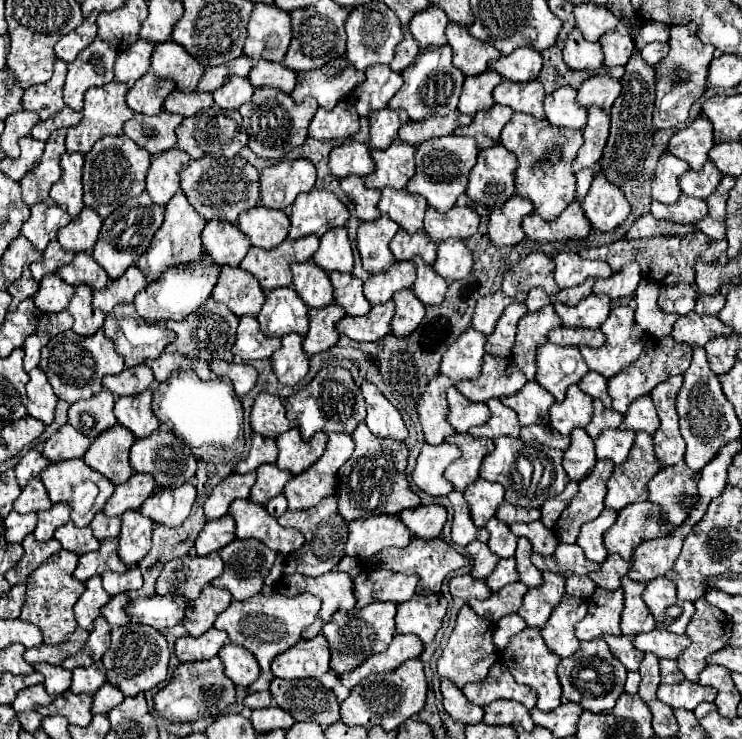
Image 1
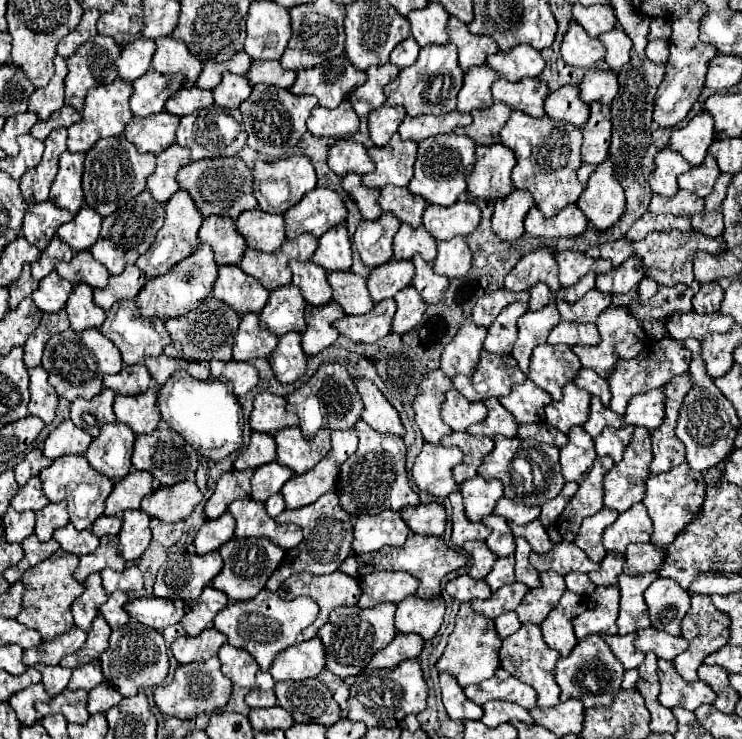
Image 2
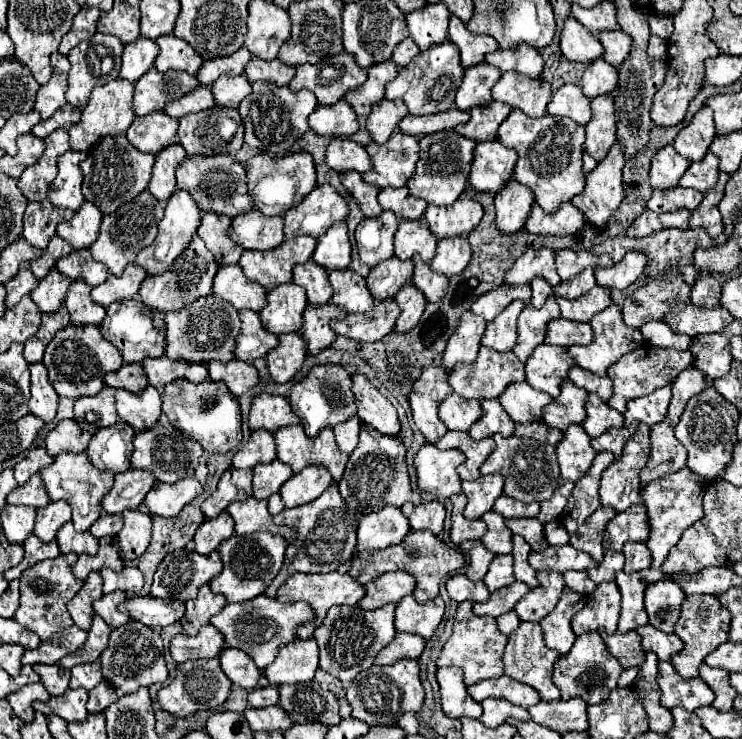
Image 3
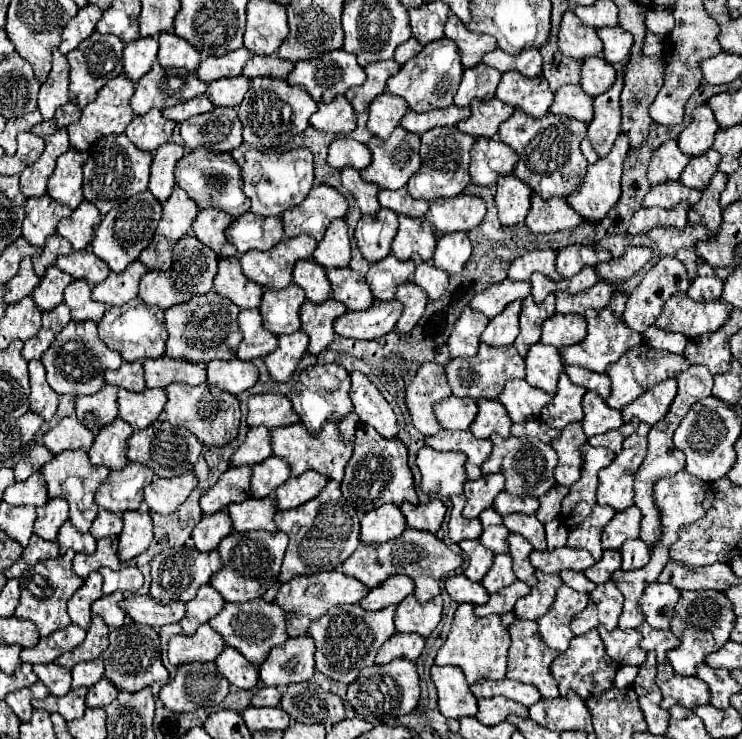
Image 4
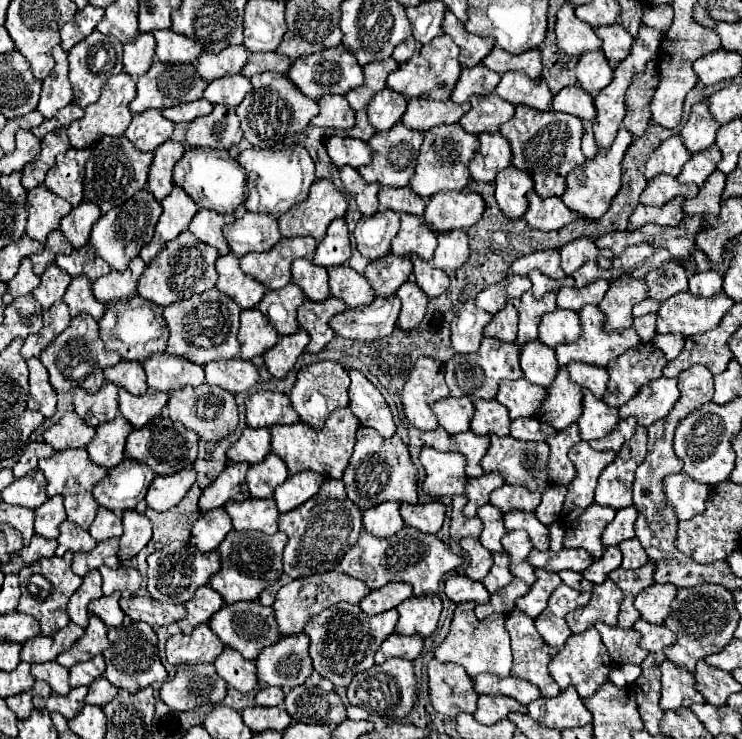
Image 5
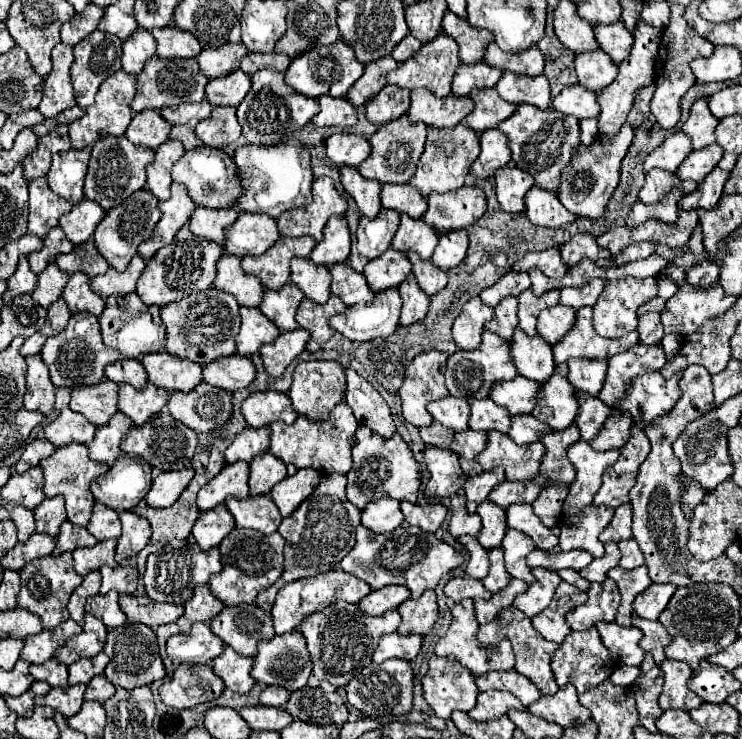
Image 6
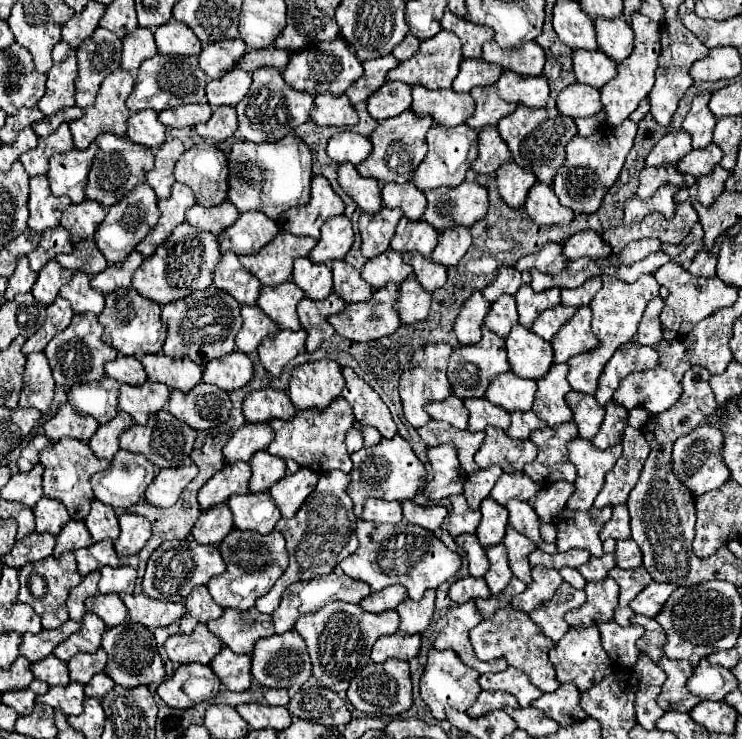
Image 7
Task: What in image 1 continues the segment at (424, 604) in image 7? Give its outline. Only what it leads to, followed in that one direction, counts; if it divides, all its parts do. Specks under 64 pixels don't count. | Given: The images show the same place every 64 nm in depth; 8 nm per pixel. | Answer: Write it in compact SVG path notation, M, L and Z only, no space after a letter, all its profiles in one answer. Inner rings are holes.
M416 594L412 600L398 604L396 630L400 634L416 634L424 642L424 646L428 646L434 640L438 628L442 626L444 614L446 598L442 594Z

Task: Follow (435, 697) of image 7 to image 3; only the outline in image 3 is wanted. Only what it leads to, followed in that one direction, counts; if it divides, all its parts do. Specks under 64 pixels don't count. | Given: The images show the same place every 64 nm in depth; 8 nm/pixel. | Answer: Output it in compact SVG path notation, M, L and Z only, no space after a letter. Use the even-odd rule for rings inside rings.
M438 668L436 672L440 694L442 694L442 710L450 718L480 718L482 706L474 702L468 692L466 684L462 682L458 668Z

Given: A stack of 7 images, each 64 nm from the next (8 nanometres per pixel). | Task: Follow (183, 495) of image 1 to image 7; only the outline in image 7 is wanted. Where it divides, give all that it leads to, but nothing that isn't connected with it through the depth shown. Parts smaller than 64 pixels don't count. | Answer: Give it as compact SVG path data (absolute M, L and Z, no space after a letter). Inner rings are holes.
M194 464L160 470L156 474L156 478L152 480L152 484L148 486L148 492L146 492L148 504L160 506L160 508L168 508L168 506L176 504L182 490L196 476L196 472L198 472L198 468Z

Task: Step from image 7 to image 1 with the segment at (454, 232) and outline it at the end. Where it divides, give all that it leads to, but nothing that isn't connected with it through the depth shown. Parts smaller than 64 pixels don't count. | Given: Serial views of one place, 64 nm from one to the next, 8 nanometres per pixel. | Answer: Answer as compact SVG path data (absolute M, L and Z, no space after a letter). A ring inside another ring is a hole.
M448 238L438 244L438 258L432 264L434 272L446 278L446 282L462 280L472 270L472 254L466 244L458 238Z

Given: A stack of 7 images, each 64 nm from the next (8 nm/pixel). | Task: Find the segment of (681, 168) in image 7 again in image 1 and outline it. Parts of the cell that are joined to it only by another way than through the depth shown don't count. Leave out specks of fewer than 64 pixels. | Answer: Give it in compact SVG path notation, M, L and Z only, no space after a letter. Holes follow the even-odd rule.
M706 162L702 170L688 170L684 176L680 176L680 188L686 196L706 200L720 184L722 176L712 168L712 162Z

